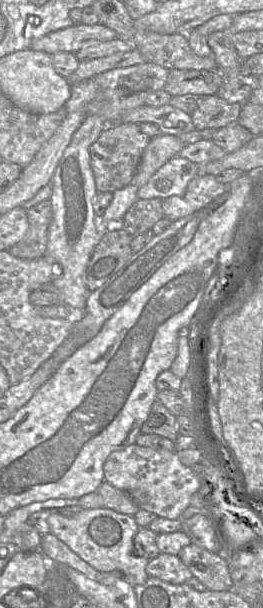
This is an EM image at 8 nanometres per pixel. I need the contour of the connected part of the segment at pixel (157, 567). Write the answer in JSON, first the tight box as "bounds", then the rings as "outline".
{"bounds":[146,553,192,584],"outline":[[[160,553],[146,565],[148,577],[156,577],[172,584],[184,584],[192,577],[189,568],[178,555]]]}

